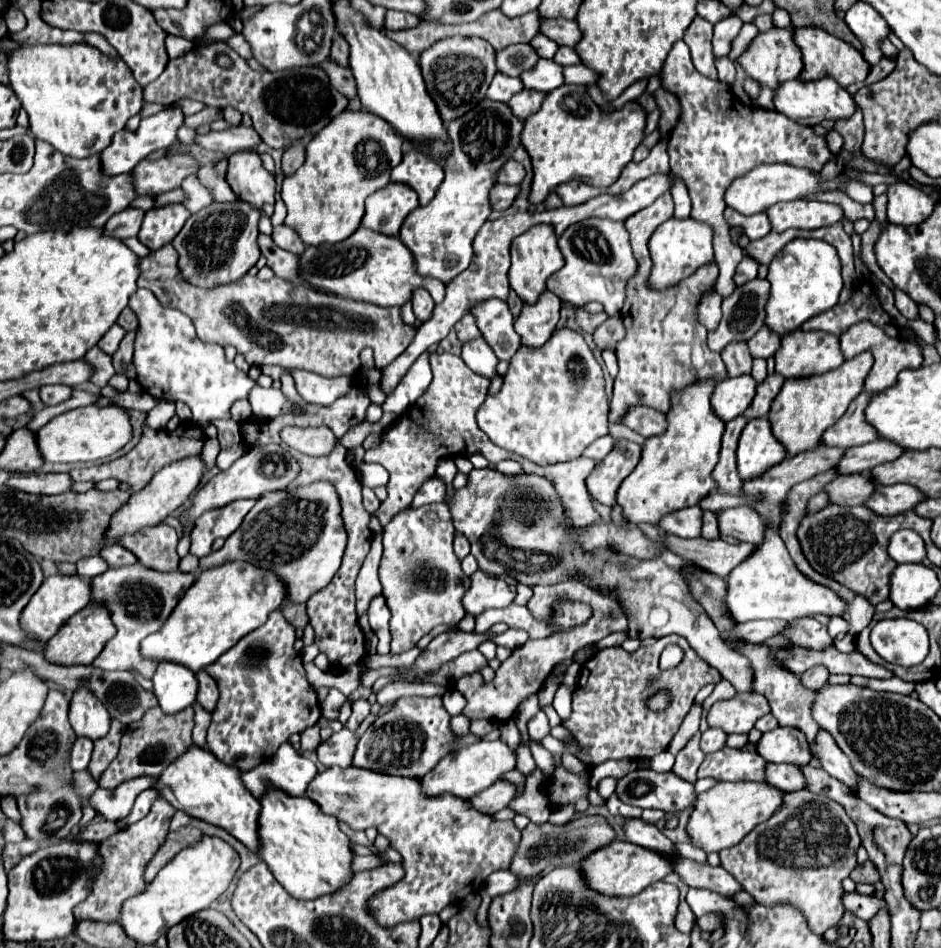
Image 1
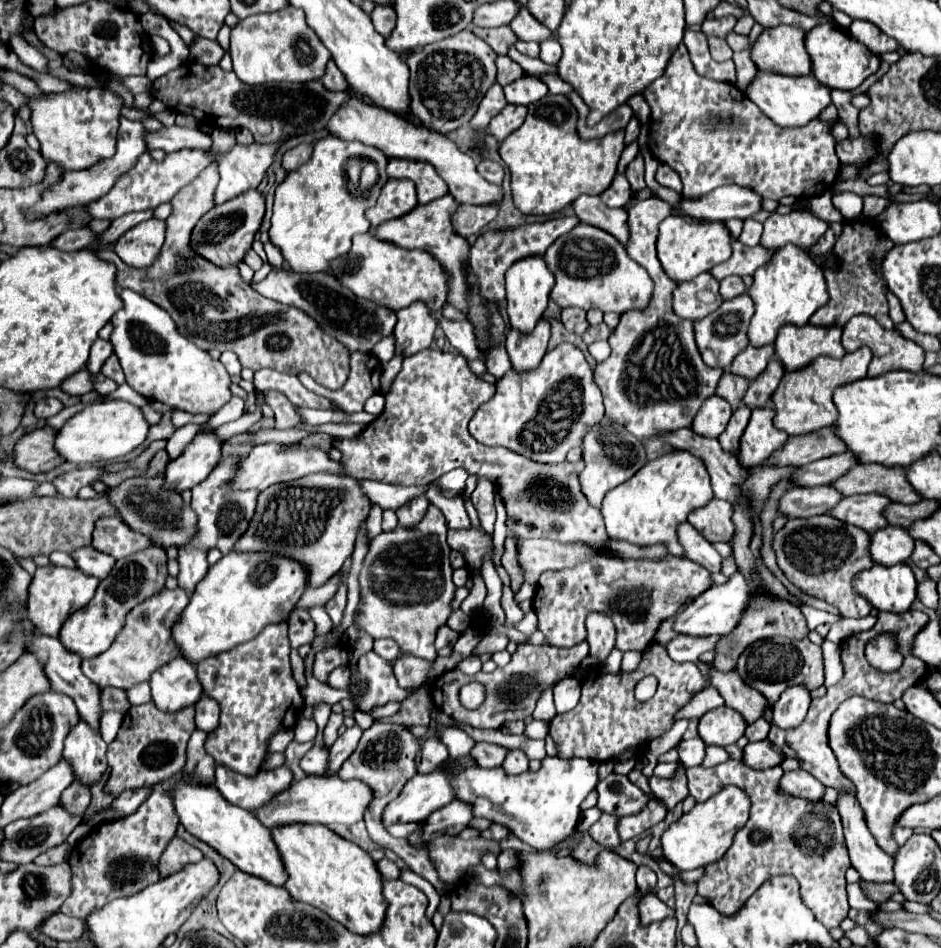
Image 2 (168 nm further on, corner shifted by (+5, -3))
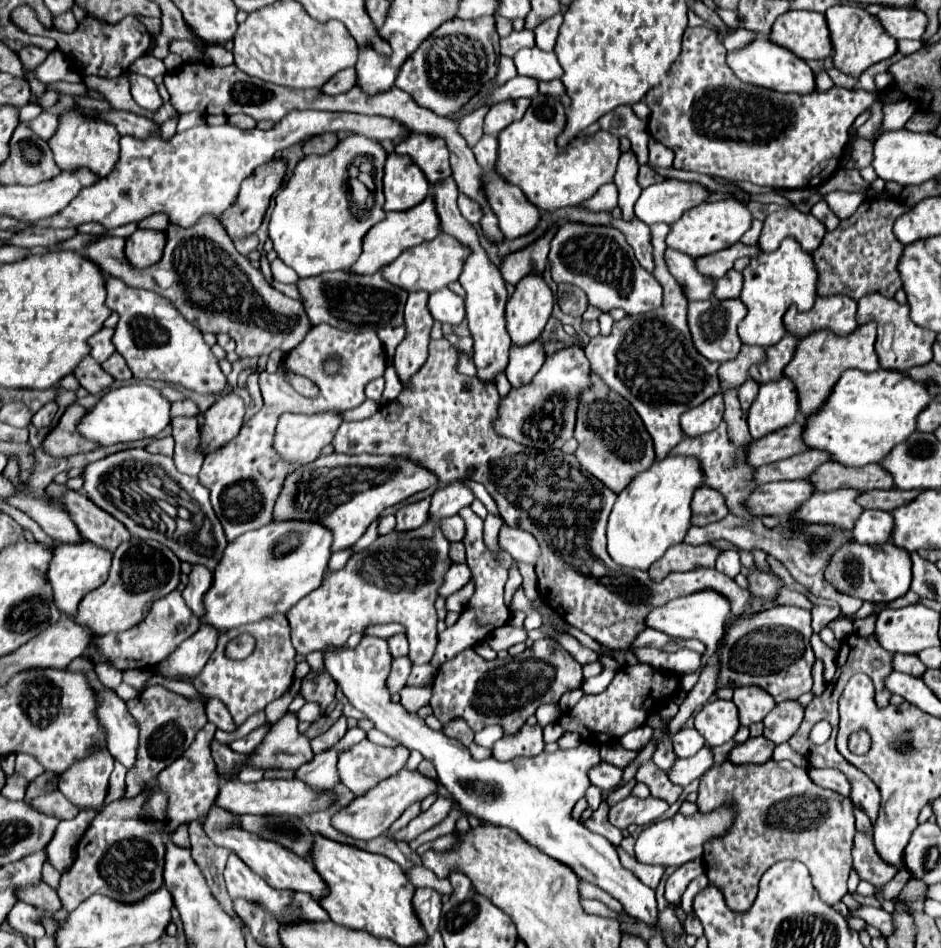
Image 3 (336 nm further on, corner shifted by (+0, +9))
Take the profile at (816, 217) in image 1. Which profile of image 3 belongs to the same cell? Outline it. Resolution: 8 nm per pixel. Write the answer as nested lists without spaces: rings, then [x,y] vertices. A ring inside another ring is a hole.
[[[781,208],[765,218],[759,248],[761,252],[773,252],[779,248],[781,240],[791,236],[805,252],[813,254],[815,248],[819,248],[825,232],[825,226],[815,216],[803,214],[795,208]]]

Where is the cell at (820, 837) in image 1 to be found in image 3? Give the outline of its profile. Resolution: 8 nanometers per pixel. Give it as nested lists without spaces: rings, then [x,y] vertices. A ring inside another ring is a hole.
[[[767,760],[765,764],[747,764],[747,766],[733,766],[731,762],[723,762],[721,766],[713,766],[701,776],[697,808],[699,812],[707,814],[721,806],[733,806],[737,810],[733,824],[727,828],[727,834],[707,840],[703,844],[703,862],[709,882],[723,890],[727,906],[735,912],[743,912],[751,908],[757,896],[757,884],[761,876],[771,868],[775,862],[781,860],[799,860],[809,868],[813,878],[813,886],[819,892],[821,900],[827,904],[839,902],[847,894],[847,878],[851,872],[851,848],[855,838],[855,814],[853,804],[849,798],[839,796],[837,792],[823,790],[807,776],[805,768],[791,764],[789,760]]]

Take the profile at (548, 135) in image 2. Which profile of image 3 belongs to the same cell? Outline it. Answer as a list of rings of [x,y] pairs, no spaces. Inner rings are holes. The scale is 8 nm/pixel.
[[[535,94],[525,116],[499,134],[495,172],[503,176],[503,180],[509,180],[509,184],[519,186],[533,206],[547,212],[577,206],[589,200],[599,186],[613,182],[617,160],[621,156],[619,138],[605,130],[599,130],[593,136],[579,136],[565,148],[559,148],[557,136],[563,132],[565,122],[567,112],[555,96]]]

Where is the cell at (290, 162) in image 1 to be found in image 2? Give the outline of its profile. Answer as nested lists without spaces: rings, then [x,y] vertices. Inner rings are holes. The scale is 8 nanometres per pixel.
[[[298,144],[290,150],[284,152],[284,158],[282,158],[282,166],[284,170],[296,170],[300,168],[302,164],[306,164],[306,160],[310,160],[312,156],[312,144]]]

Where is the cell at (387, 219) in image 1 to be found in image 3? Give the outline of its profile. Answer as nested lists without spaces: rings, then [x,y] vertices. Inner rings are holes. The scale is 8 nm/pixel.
[[[397,152],[387,154],[383,186],[387,212],[409,210],[429,196],[429,182],[419,172],[419,166],[411,164],[409,156],[399,156]]]

